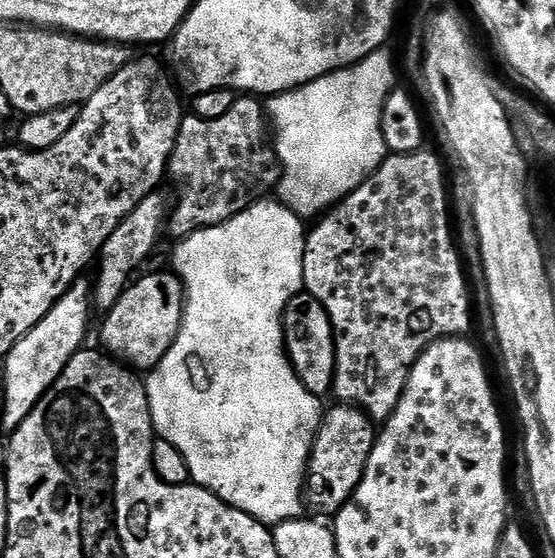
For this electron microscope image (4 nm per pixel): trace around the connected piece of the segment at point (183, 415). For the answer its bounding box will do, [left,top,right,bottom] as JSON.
[145,49,396,525]

